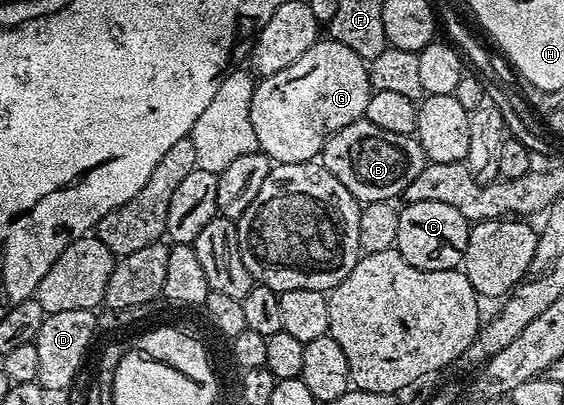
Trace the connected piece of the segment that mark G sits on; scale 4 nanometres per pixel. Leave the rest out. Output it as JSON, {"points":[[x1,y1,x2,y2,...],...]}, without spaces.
{"points":[[318,39,291,67,283,67,283,71,275,71,275,75,260,78,253,86,251,95,251,127,255,127,255,139,260,152,269,156,270,162,286,165,287,163,303,163,314,160,321,148,327,143,335,131,347,127,347,123,355,123,364,118,371,86,369,84,369,67,365,60,351,47,343,47,343,43,332,39]]}

